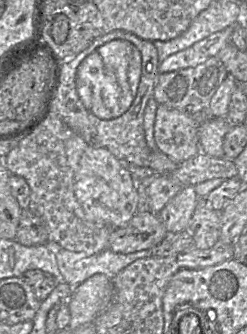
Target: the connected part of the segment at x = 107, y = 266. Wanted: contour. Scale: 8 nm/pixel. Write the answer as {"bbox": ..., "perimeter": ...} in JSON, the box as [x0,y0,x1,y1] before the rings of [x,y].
{"bbox":[53,245,152,287],"perimeter":[[[53,245],[61,277],[59,282],[66,282],[77,287],[95,274],[104,274],[113,279],[120,271],[138,259],[152,257],[150,250],[130,254],[115,253],[109,249],[95,255],[84,252],[72,252],[60,245]]]}

